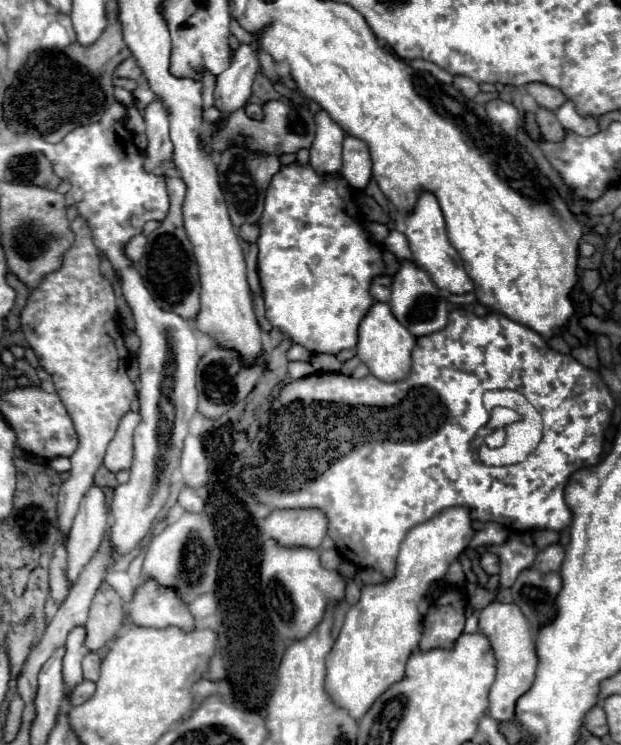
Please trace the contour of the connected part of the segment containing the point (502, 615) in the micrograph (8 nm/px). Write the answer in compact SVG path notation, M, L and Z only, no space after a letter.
M489 604L489 608L481 610L479 630L489 638L495 660L497 660L497 678L489 692L489 716L495 722L515 722L515 704L517 700L531 688L537 670L537 654L533 630L521 610L515 604Z

